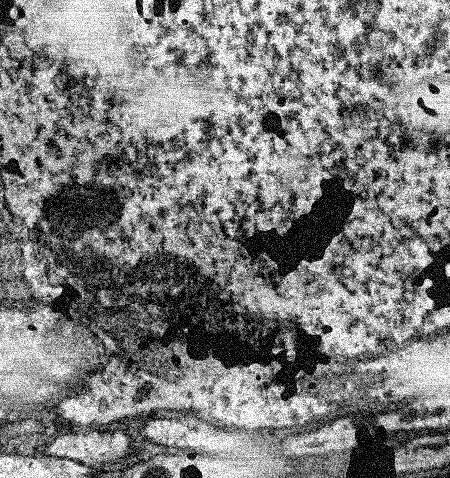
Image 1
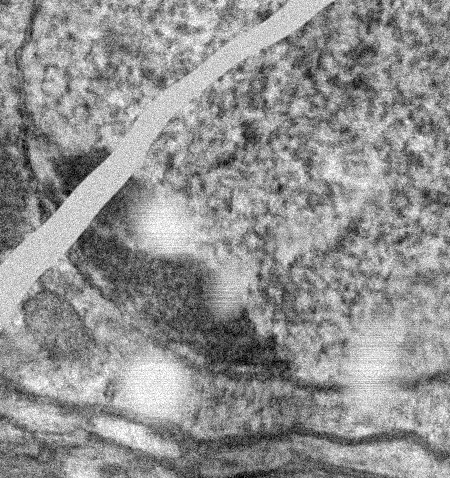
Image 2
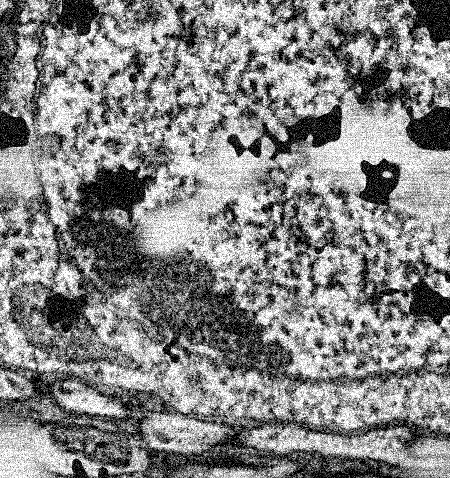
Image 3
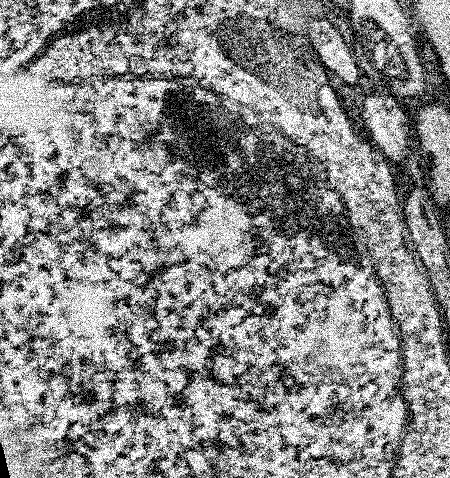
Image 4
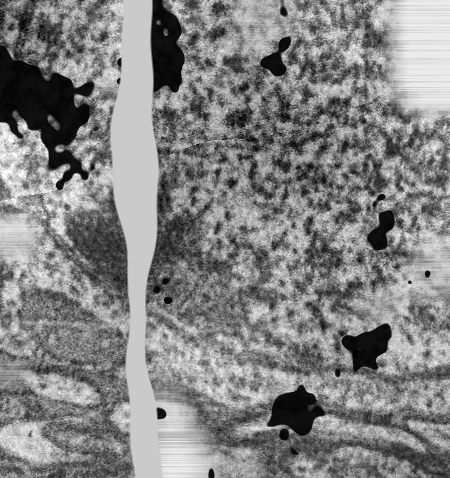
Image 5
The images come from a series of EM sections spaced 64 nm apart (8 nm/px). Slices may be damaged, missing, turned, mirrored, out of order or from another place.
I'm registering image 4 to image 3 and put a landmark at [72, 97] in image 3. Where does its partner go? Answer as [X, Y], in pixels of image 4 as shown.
[46, 130]

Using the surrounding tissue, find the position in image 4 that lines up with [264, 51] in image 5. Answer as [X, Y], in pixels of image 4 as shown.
[50, 324]

